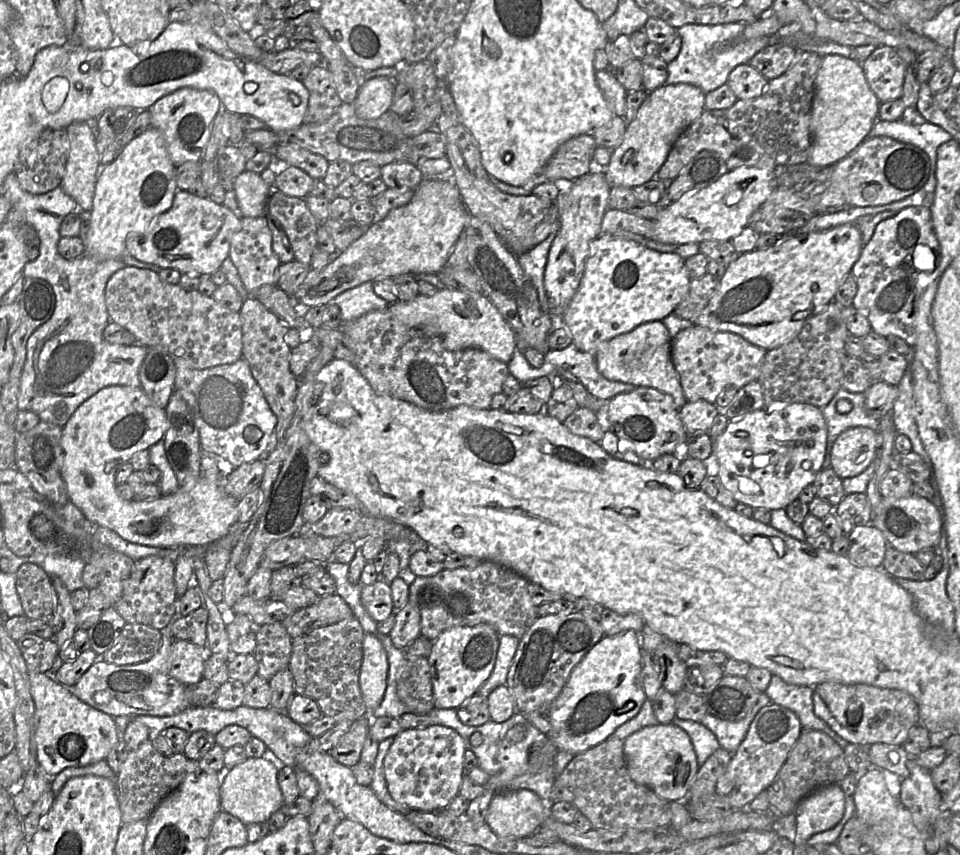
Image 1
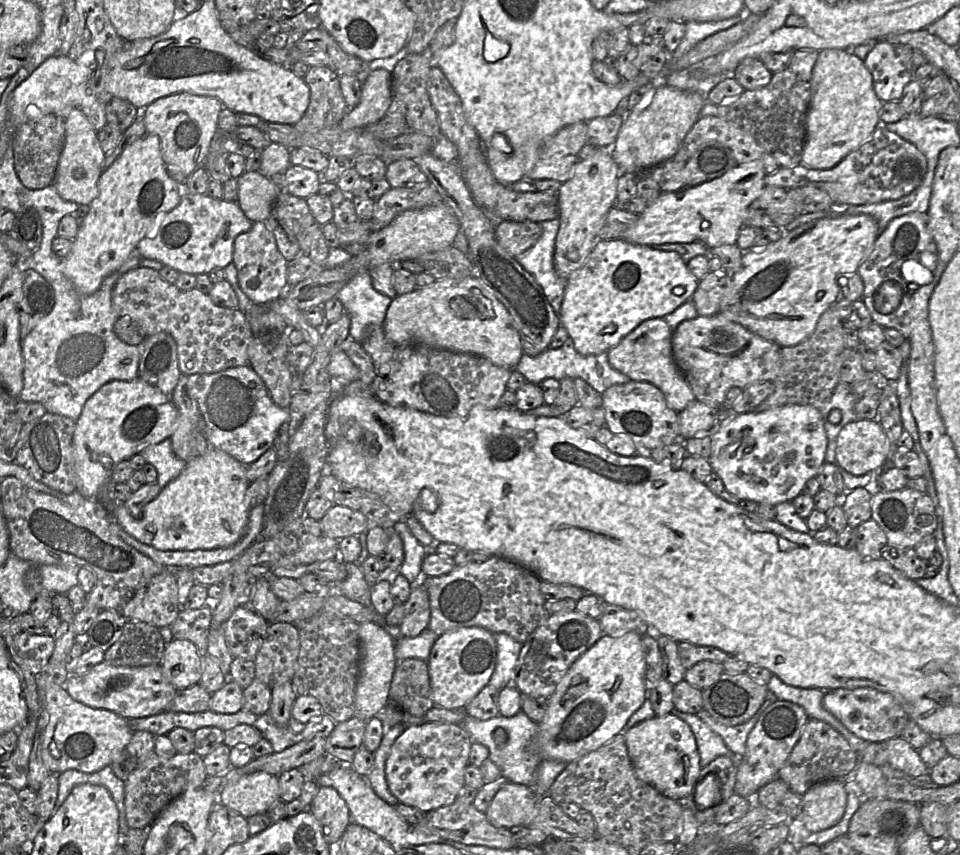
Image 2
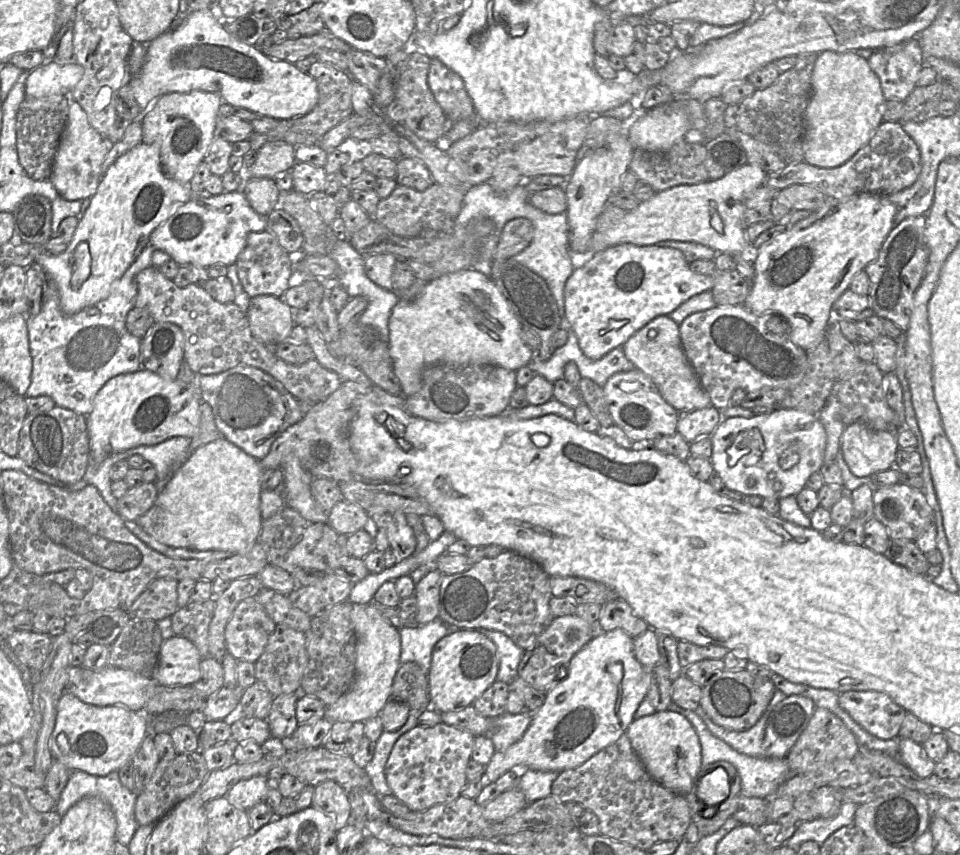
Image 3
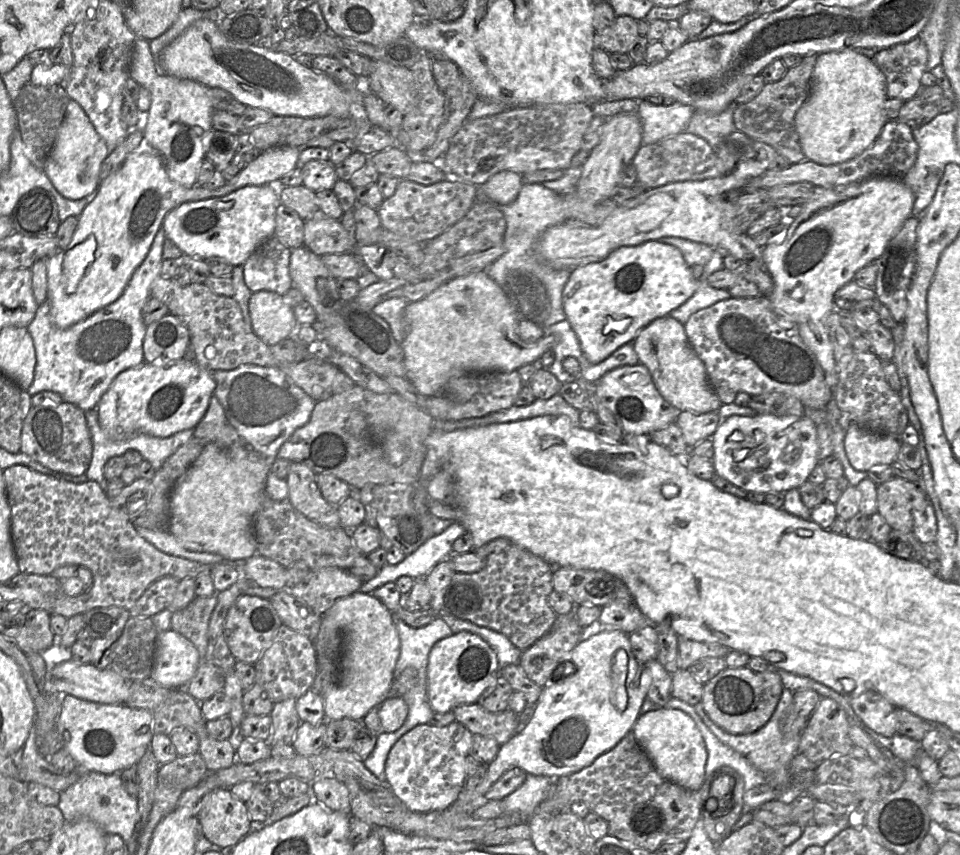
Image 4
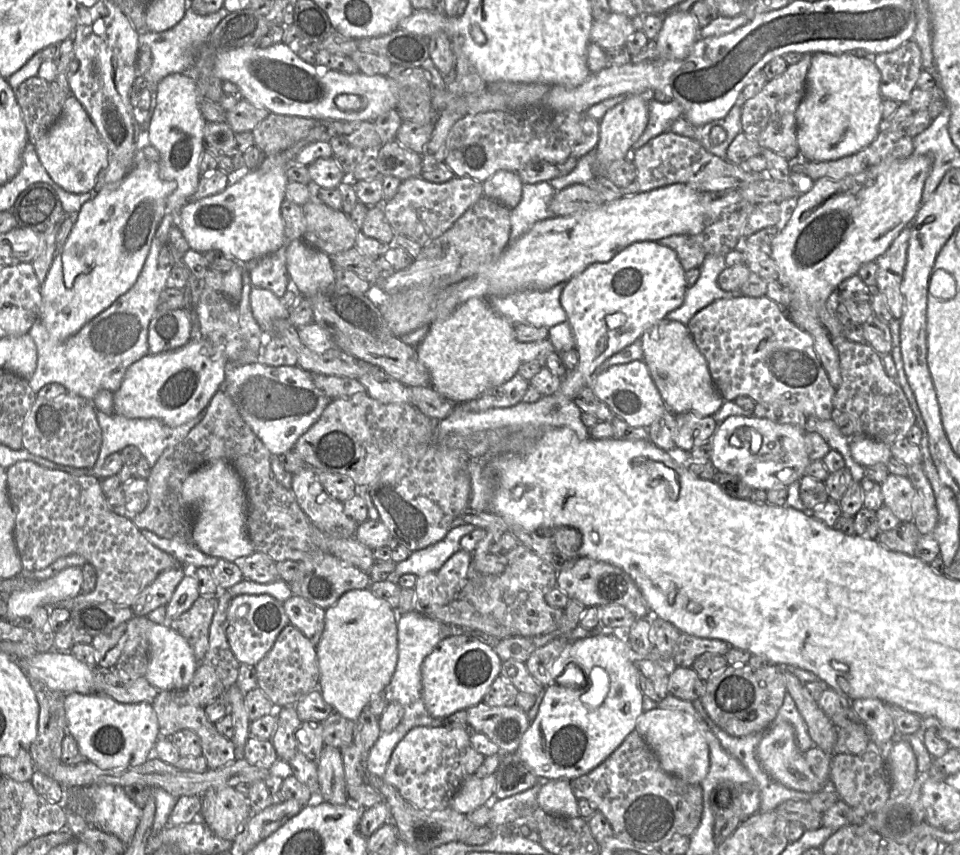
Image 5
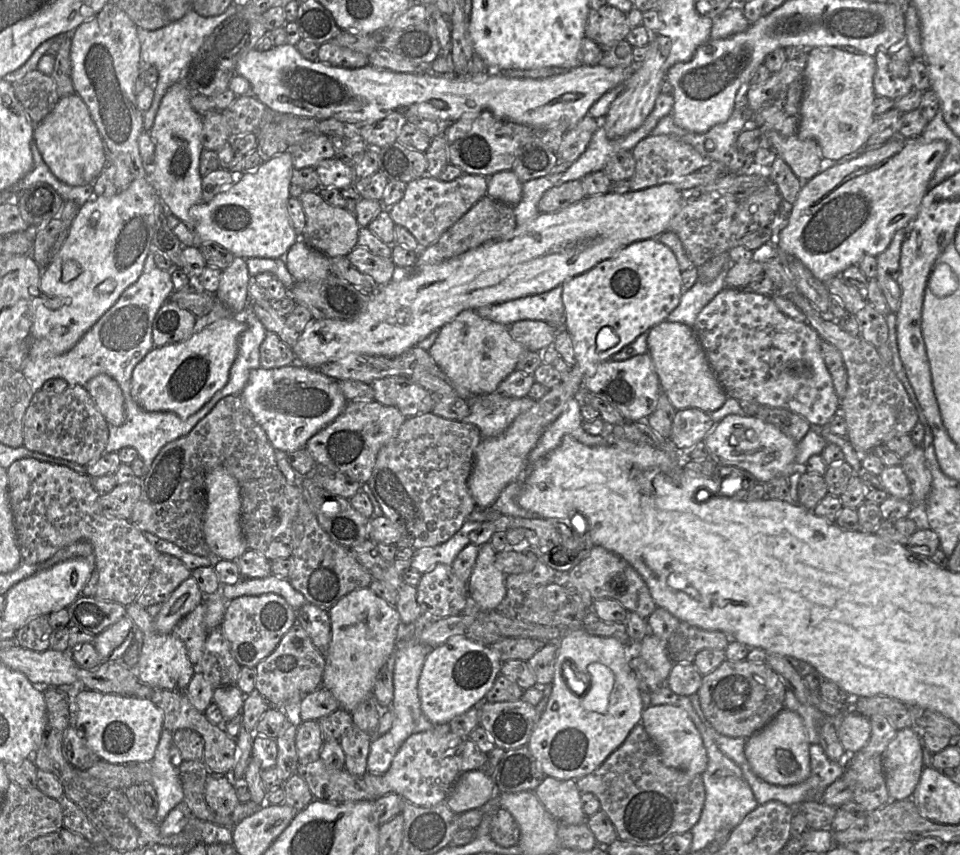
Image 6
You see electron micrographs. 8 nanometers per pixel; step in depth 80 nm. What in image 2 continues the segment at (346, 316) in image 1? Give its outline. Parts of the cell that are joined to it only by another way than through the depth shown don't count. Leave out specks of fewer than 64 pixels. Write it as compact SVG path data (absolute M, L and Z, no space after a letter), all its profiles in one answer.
M367 270L353 276L336 297L343 304L344 313L350 317L349 335L359 343L364 340L367 326L383 326L387 309L393 300L373 288Z

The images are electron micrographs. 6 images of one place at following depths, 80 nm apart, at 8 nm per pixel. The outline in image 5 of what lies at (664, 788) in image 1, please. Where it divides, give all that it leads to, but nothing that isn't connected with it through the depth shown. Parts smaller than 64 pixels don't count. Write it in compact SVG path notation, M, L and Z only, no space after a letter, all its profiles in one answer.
M659 708L643 711L635 729L656 754L664 771L682 780L701 784L709 770L709 748L694 718L674 708Z

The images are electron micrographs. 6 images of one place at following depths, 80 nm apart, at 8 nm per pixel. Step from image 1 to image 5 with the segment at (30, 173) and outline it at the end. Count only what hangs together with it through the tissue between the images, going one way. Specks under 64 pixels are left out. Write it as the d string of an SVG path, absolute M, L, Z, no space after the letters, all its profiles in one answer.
M37 75L22 82L17 90L13 90L13 92L21 108L27 129L28 143L32 143L35 146L35 142L46 134L60 118L65 100L70 93L65 92L55 80L47 81Z

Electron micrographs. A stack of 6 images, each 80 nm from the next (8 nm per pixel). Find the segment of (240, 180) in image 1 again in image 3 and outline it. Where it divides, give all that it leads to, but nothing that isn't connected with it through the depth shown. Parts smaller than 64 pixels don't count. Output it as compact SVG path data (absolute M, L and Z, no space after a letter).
M252 178L246 183L243 193L253 210L267 217L278 203L280 190L274 179Z

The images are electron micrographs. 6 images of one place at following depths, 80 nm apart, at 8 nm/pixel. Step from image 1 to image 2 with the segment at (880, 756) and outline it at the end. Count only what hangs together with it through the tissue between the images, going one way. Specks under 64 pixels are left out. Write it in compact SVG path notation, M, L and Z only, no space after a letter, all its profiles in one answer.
M902 737L885 741L887 765L904 772L909 778L929 777L930 768L921 760L919 751Z

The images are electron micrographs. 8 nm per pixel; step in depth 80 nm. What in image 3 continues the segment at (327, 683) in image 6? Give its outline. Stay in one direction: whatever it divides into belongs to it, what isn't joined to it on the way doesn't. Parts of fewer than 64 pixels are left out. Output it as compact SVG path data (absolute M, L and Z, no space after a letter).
M353 604L350 619L356 635L355 678L351 688L335 703L325 709L325 718L335 722L365 722L367 719L379 715L380 711L391 698L394 676L400 666L400 637L399 629L391 625L381 612L371 604Z

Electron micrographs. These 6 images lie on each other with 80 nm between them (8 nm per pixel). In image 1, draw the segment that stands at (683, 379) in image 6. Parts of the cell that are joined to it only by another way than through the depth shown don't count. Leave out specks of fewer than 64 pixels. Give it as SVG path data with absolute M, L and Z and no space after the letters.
M662 321L642 324L628 333L605 341L597 347L594 355L598 371L606 379L636 387L655 388L670 394L679 409L687 402L672 361L672 338Z

